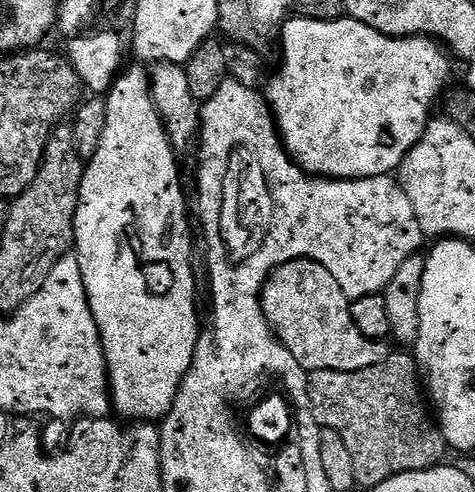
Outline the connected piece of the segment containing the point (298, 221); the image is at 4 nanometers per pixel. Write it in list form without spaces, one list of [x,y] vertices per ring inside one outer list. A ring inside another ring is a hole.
[[[227,77],[222,88],[210,96],[199,107],[200,112],[200,136],[199,141],[205,142],[199,151],[200,158],[204,161],[204,170],[196,174],[196,190],[201,194],[200,218],[204,221],[204,234],[208,241],[208,278],[212,281],[212,304],[210,314],[220,314],[220,334],[228,334],[228,326],[234,320],[234,316],[240,314],[257,314],[260,319],[264,317],[264,309],[260,306],[260,295],[264,292],[264,286],[268,282],[268,275],[282,264],[293,262],[299,258],[308,258],[311,262],[322,264],[334,280],[342,288],[342,292],[349,296],[362,294],[381,293],[394,280],[394,272],[402,268],[402,264],[410,255],[421,249],[420,245],[426,242],[422,228],[418,224],[418,216],[414,216],[414,208],[410,200],[406,200],[406,192],[402,192],[399,181],[395,177],[382,178],[318,178],[309,177],[304,170],[292,160],[292,155],[284,148],[280,141],[280,135],[276,128],[276,119],[272,111],[268,109],[268,101],[259,89],[243,87],[238,80]],[[234,144],[260,144],[260,150],[272,150],[274,160],[280,160],[280,206],[274,222],[274,230],[267,242],[252,254],[252,260],[248,260],[240,270],[232,272],[232,266],[224,258],[224,246],[220,244],[220,232],[218,228],[218,216],[220,216],[220,184],[222,174],[228,168],[228,154]]]

